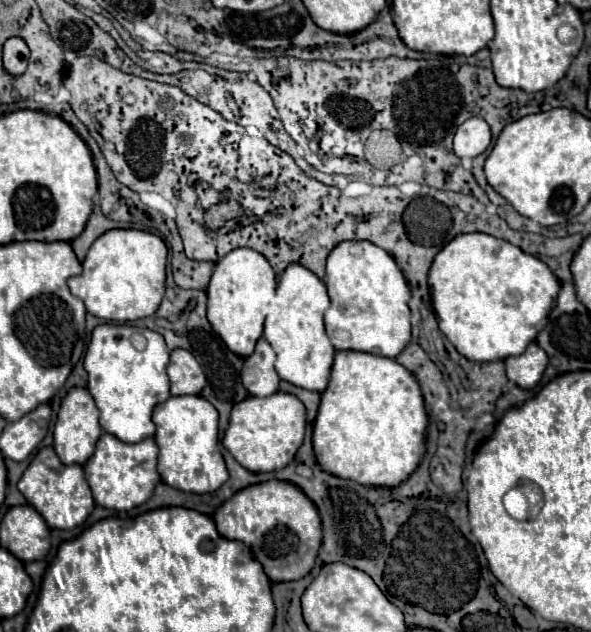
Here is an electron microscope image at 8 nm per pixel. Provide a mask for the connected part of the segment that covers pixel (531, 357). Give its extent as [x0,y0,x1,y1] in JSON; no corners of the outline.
[504,343,548,389]

